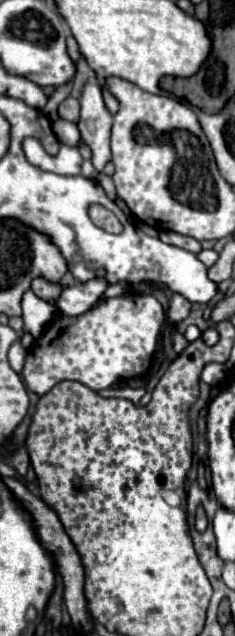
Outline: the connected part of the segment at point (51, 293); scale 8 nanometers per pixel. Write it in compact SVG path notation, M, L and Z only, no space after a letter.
M35 279L31 283L31 289L33 289L33 293L37 297L41 297L45 301L55 301L59 297L59 293L61 293L61 287L59 285L51 285L45 279Z

